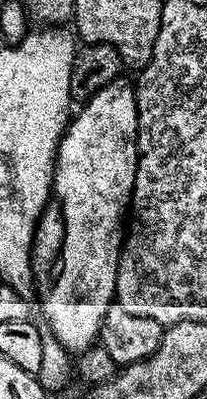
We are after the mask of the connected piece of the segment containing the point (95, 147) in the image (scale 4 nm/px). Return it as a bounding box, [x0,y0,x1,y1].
[32,80,138,352]

